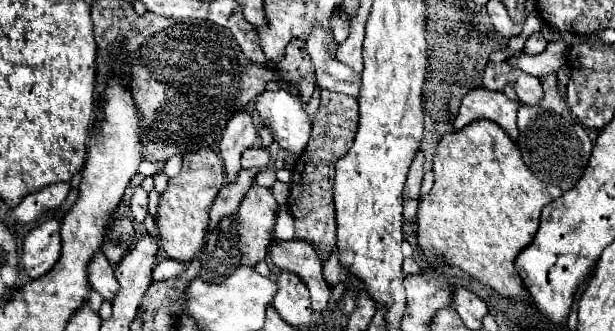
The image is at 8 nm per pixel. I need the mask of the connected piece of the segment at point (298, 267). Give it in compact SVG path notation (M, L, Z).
M298 239L276 241L270 247L270 255L276 267L300 275L300 279L308 285L314 311L320 313L324 311L324 307L328 307L332 285L328 285L328 281L324 279L322 259L310 243L304 243Z

